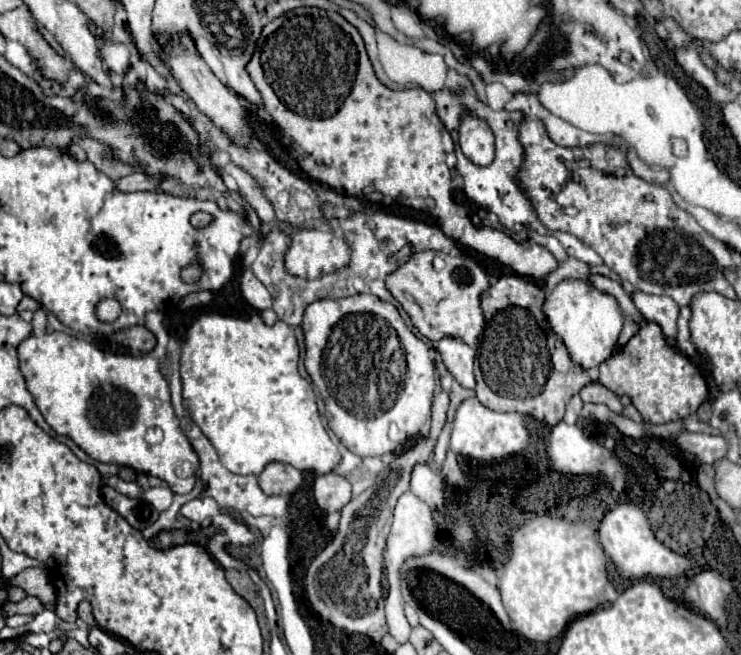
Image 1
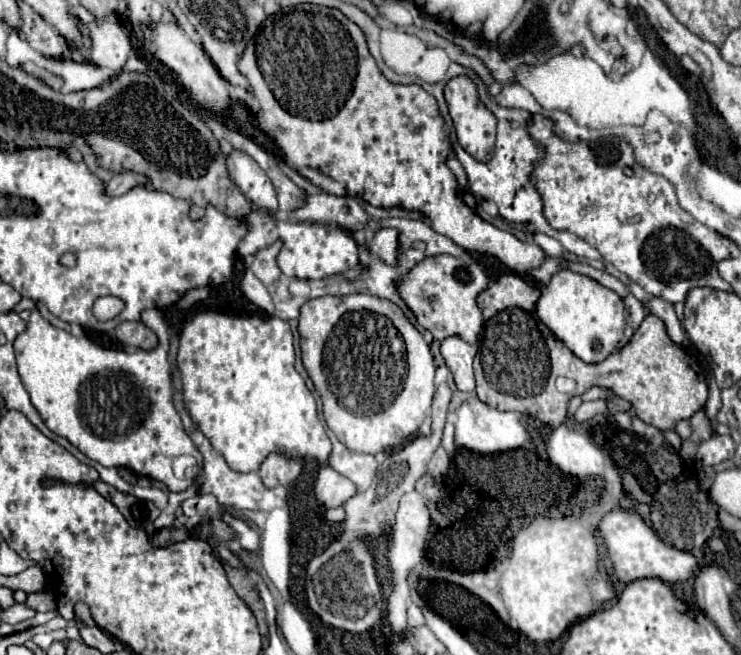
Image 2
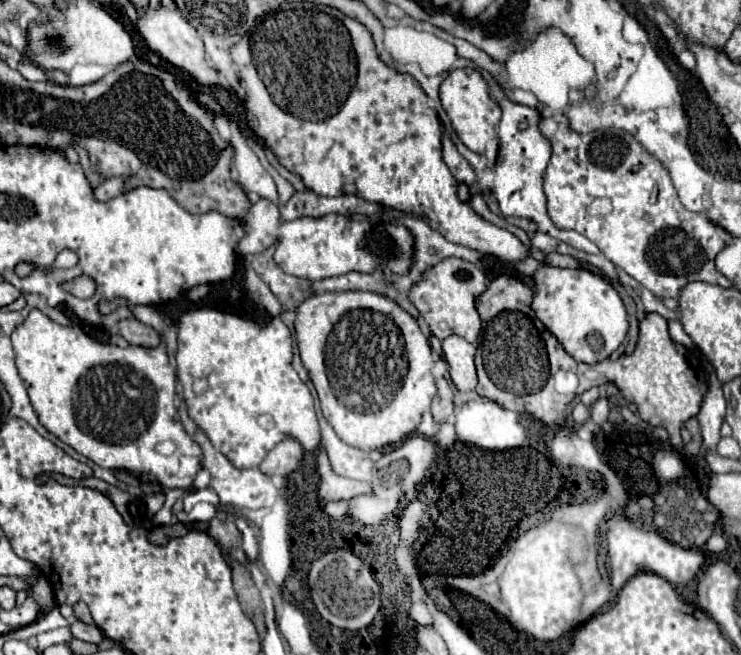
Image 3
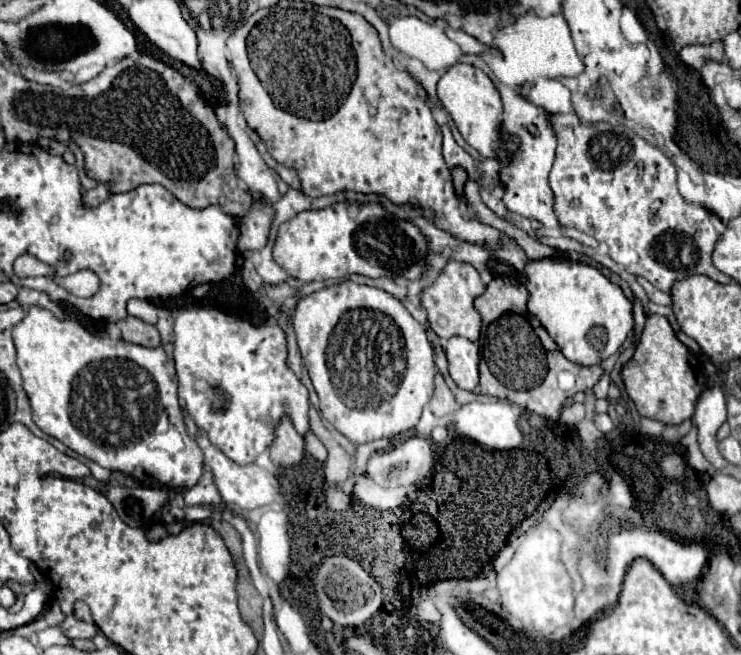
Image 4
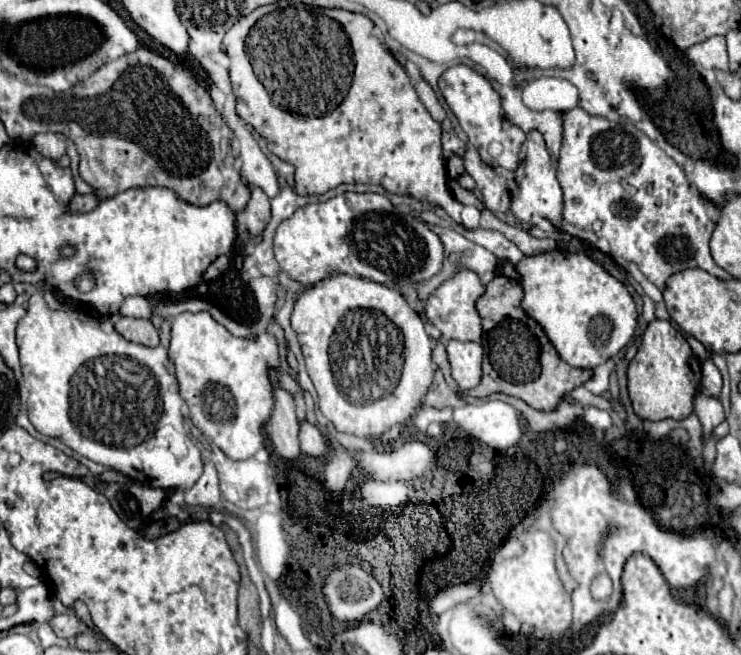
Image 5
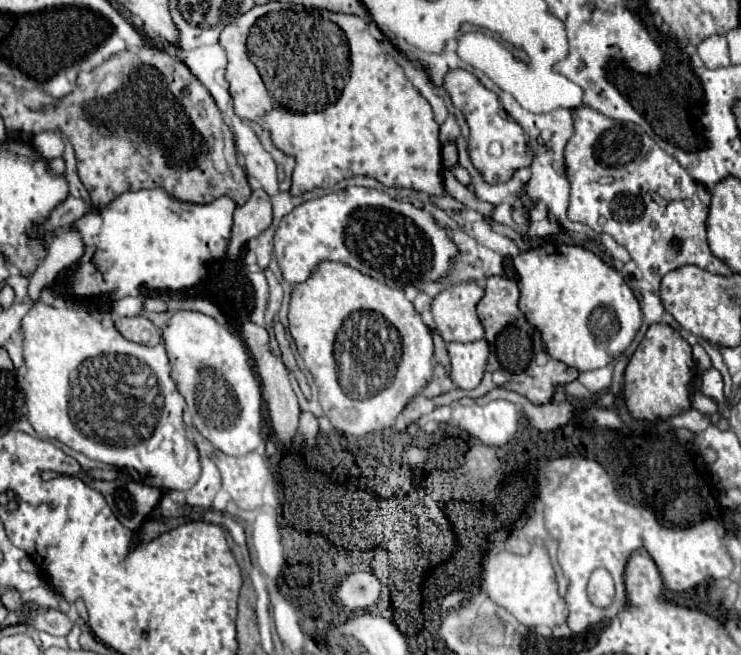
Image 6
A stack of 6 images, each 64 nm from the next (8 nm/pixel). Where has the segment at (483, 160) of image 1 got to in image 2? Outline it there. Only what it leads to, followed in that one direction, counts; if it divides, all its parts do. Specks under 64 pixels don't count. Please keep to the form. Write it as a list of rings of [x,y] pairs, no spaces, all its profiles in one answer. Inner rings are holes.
[[[466,74],[454,76],[452,80],[446,82],[444,86],[444,98],[450,110],[450,118],[454,122],[456,128],[456,136],[458,142],[462,144],[462,148],[472,154],[476,160],[484,160],[486,158],[486,148],[494,142],[496,138],[496,116],[492,116],[492,112],[488,112],[488,108],[484,106],[484,102],[478,96],[478,86],[474,84],[474,80]]]

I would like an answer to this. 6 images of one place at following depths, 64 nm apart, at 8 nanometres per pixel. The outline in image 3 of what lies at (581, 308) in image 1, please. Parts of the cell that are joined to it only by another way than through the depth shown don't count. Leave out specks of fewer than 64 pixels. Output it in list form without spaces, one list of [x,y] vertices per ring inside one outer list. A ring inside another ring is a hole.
[[[542,264],[534,276],[532,310],[536,318],[560,340],[578,362],[598,364],[606,360],[628,334],[628,312],[620,294],[602,276],[586,268],[554,268]]]

